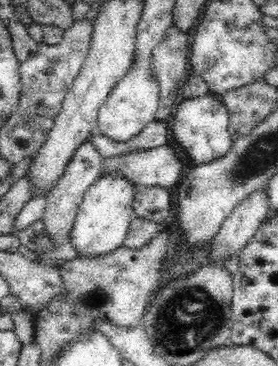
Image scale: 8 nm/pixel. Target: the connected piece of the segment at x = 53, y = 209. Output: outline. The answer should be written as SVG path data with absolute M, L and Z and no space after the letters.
M92 137L86 138L79 147L72 153L64 172L56 179L56 182L49 188L48 202L46 204L46 211L43 215L43 220L48 231L48 239L56 243L55 250L46 252L45 254L39 252L39 256L43 259L38 262L43 266L59 266L62 262L75 260L81 255L74 249L72 243L68 243L68 232L71 232L75 217L77 216L78 205L83 199L85 190L100 176L102 173L102 162L105 158L97 151L96 145L92 143Z

